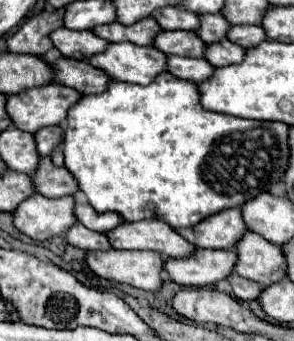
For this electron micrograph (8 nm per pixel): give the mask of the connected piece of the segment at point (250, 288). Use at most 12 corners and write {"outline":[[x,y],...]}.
{"outline":[[231,273],[233,295],[241,301],[257,299],[259,283]]}

